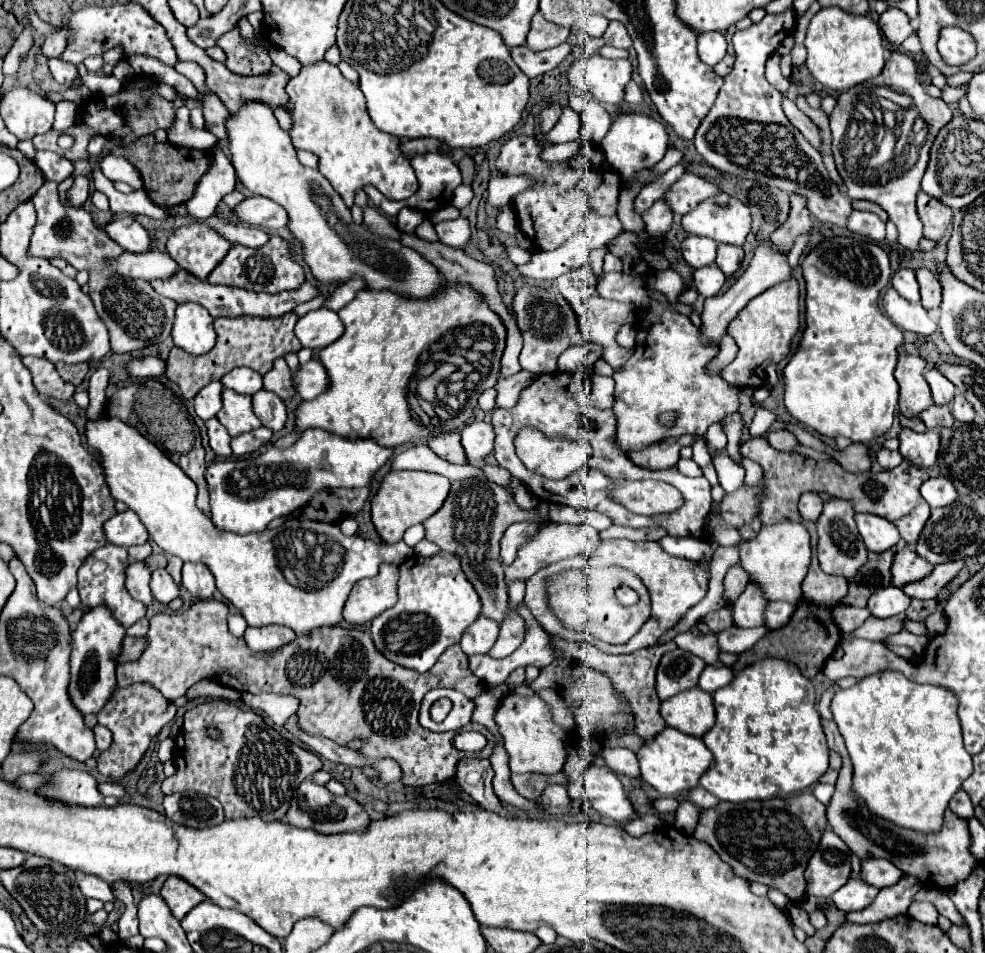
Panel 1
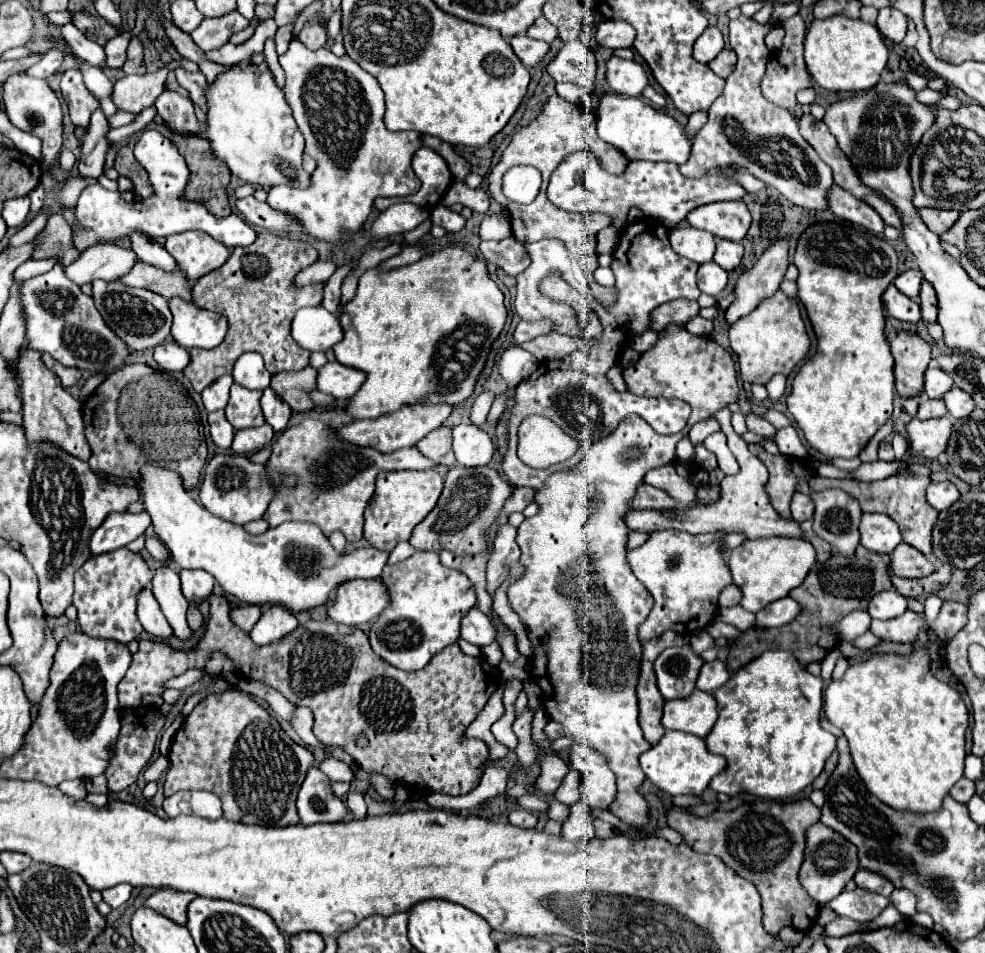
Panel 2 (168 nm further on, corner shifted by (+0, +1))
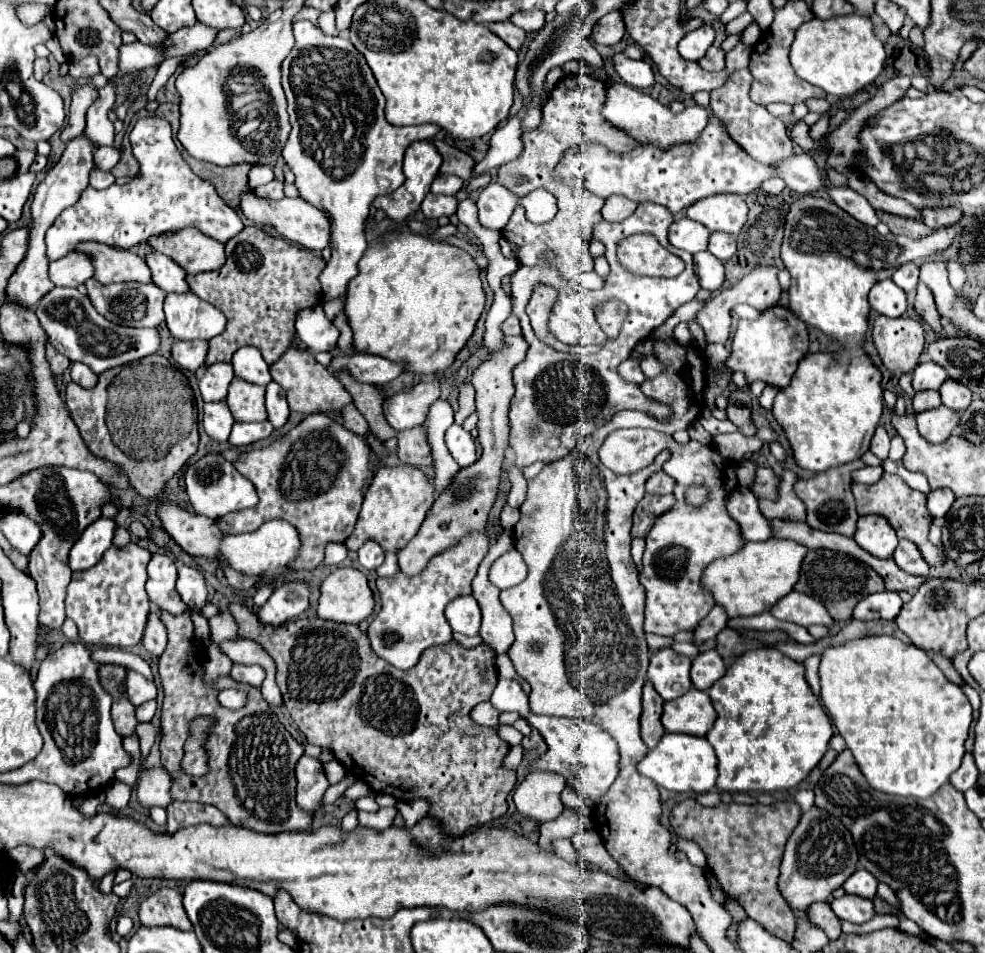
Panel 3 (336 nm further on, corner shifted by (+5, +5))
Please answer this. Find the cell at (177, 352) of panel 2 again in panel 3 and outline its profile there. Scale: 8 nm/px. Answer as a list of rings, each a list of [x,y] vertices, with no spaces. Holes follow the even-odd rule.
[[[174,341],[172,345],[174,363],[192,373],[204,369],[206,353],[208,353],[208,341]]]

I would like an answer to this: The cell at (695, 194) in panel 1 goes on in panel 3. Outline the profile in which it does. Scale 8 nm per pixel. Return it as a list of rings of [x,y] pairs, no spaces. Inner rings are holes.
[[[710,115],[708,125],[700,131],[699,137],[693,143],[676,143],[668,149],[658,149],[652,143],[648,143],[624,155],[616,155],[602,145],[580,145],[566,151],[556,171],[560,179],[564,179],[564,183],[568,185],[578,185],[578,175],[580,175],[584,187],[588,187],[592,193],[604,199],[618,193],[636,203],[644,203],[644,201],[660,203],[668,207],[672,213],[678,213],[684,207],[692,205],[694,201],[704,199],[708,195],[716,195],[716,193],[748,195],[760,189],[762,181],[770,177],[780,177],[786,181],[786,185],[792,191],[800,195],[814,193],[824,187],[826,195],[838,207],[848,211],[854,219],[858,219],[860,223],[866,223],[868,227],[878,225],[874,207],[850,187],[830,187],[810,155],[806,153],[790,155],[788,159],[782,159],[774,165],[758,163],[730,137],[730,133],[726,131],[726,125],[714,115]]]

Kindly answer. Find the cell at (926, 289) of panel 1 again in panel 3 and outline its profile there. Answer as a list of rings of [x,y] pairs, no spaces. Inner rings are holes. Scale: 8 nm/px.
[[[918,285],[916,289],[916,301],[914,301],[914,307],[916,311],[920,313],[920,317],[938,333],[942,329],[942,323],[940,323],[940,313],[936,309],[936,303],[934,303],[934,297],[932,297],[932,291],[928,291],[926,285]]]

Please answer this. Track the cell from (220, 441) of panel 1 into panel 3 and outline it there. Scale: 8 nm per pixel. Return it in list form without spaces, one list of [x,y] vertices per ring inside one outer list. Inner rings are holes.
[[[224,401],[204,403],[204,429],[214,441],[218,443],[228,441],[232,425],[234,425],[234,417]]]

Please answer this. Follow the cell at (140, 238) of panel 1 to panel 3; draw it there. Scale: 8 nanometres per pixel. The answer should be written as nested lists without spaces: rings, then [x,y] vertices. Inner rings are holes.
[[[150,253],[146,257],[146,263],[152,271],[152,283],[158,285],[166,293],[188,293],[188,281],[186,281],[186,271],[180,269],[172,259]]]

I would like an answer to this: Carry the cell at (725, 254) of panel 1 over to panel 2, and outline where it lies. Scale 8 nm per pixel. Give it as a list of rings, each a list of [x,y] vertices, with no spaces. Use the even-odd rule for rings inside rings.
[[[719,241],[713,261],[717,261],[725,271],[733,271],[743,257],[743,245],[735,241]]]

